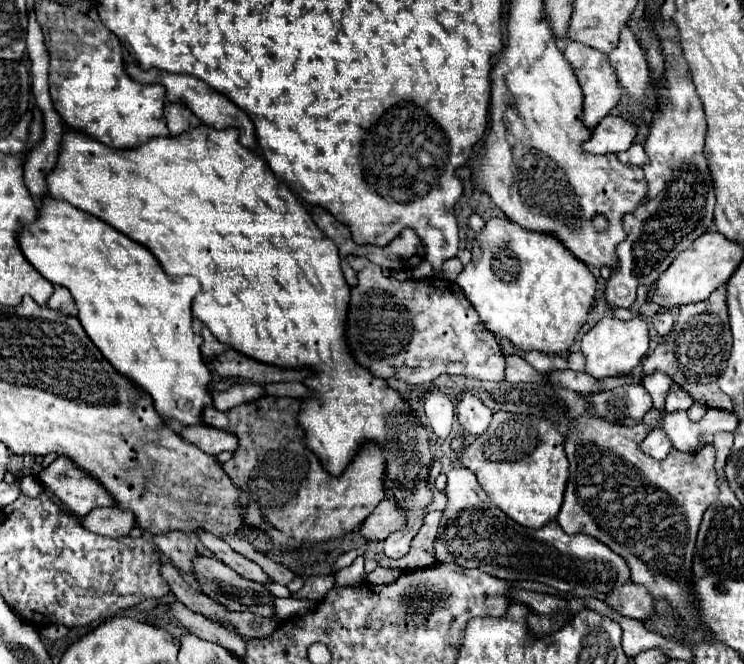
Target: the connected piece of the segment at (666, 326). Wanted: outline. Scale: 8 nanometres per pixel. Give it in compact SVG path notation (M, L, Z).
M660 311L652 317L652 325L658 331L658 335L662 335L662 337L672 329L672 323L674 323L674 319L672 319L670 311Z

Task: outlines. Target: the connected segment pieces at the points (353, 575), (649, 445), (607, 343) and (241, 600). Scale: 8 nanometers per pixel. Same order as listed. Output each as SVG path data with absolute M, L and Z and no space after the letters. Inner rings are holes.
M356 557L354 563L350 567L344 567L336 573L336 585L344 587L344 585L360 585L366 581L366 573L364 573L364 557Z
M650 433L642 443L640 443L642 453L646 453L648 457L662 461L666 459L666 455L670 453L672 445L668 443L668 437L664 437L664 433Z
M604 317L582 337L580 351L586 355L586 373L596 379L610 375L630 375L646 355L648 343L648 323L644 317L634 317L630 321Z
M198 557L196 559L196 573L200 573L200 591L204 591L208 597L212 597L218 603L224 603L228 609L232 611L250 611L254 615L262 615L262 617L274 617L274 595L260 583L250 581L240 577L234 569L228 569L228 565L224 565L222 561L216 559L208 559L208 557Z

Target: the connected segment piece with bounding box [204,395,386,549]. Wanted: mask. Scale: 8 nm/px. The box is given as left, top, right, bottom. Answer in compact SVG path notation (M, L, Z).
M262 395L260 399L242 403L238 407L232 407L230 411L216 411L214 407L204 409L206 425L234 433L240 441L240 447L234 451L232 461L224 463L224 471L242 489L240 503L246 505L244 523L250 527L262 527L262 529L270 531L274 543L280 543L284 549L294 549L302 543L312 545L318 541L340 537L346 531L356 529L374 511L374 507L384 499L386 459L382 455L380 445L374 441L366 441L358 449L354 459L346 465L342 475L330 475L324 469L322 461L304 443L306 435L296 419L298 411L300 411L300 403L302 403L302 399Z

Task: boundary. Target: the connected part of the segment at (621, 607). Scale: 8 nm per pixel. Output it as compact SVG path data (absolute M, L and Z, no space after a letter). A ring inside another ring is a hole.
M634 583L622 585L622 589L614 589L612 593L608 593L606 603L616 613L624 617L634 617L634 619L646 619L654 611L648 591Z

